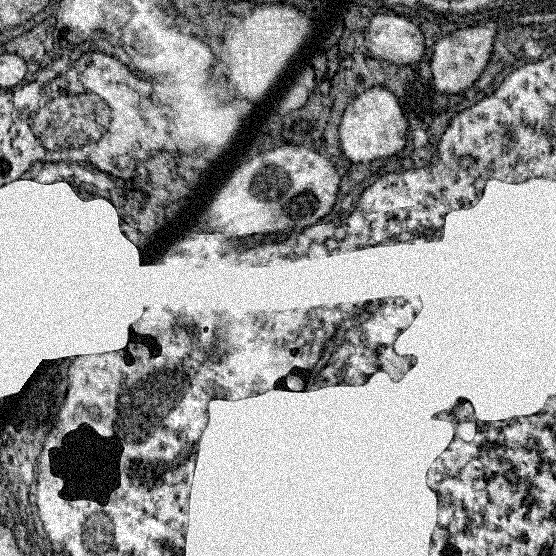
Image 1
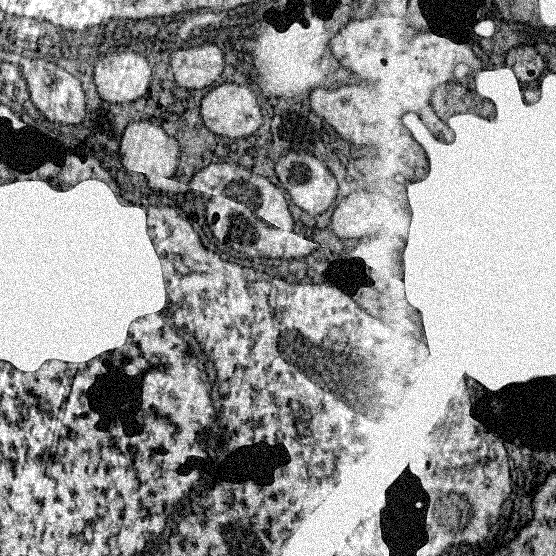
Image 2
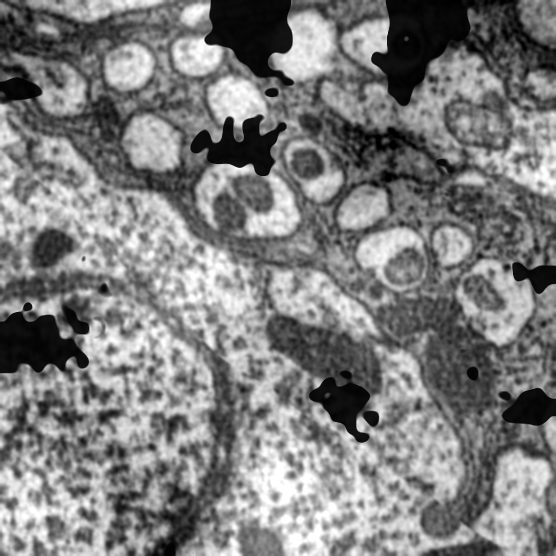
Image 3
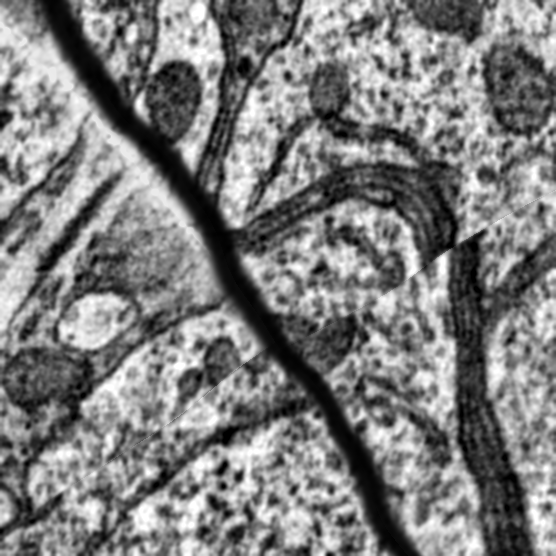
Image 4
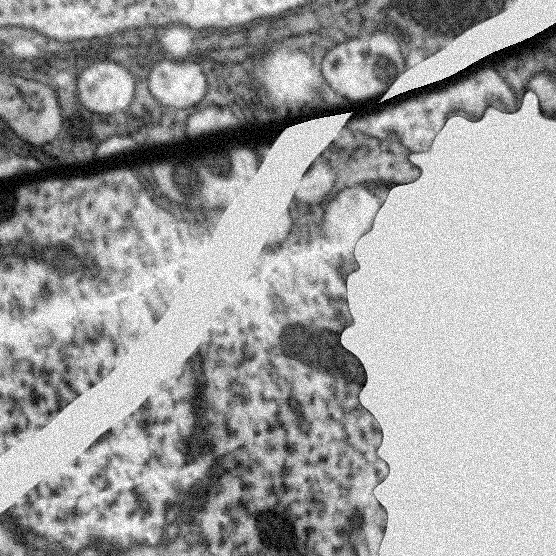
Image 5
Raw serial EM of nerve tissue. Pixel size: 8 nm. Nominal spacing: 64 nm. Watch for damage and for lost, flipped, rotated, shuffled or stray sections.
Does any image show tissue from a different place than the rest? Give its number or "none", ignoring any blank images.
4

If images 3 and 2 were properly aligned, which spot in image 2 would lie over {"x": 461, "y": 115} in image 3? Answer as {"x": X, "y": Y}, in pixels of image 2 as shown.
{"x": 444, "y": 93}

